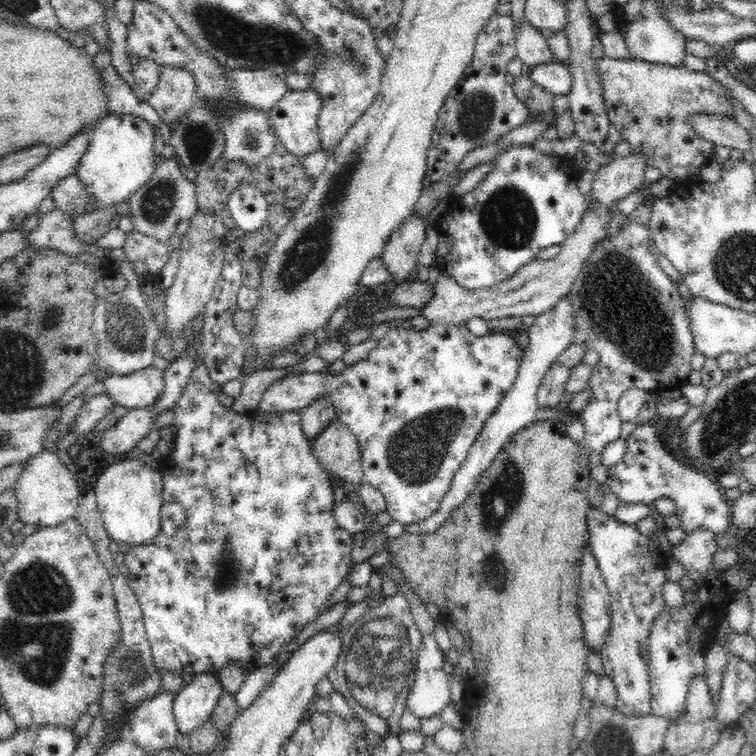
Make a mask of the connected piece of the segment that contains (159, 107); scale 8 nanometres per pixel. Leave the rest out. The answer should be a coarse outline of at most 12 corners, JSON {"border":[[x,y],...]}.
{"border":[[162,66],[148,94],[162,122],[177,123],[193,107],[192,71]]}

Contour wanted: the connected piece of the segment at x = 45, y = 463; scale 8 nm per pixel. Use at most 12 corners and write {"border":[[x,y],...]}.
{"border":[[44,450],[15,482],[18,518],[36,529],[75,516],[77,478]]}

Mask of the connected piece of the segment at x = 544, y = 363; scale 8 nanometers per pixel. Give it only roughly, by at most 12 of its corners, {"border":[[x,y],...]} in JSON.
{"border":[[564,296],[526,328],[514,386],[484,422],[438,510],[436,532],[473,492],[500,448],[538,420],[538,387],[569,345]]}

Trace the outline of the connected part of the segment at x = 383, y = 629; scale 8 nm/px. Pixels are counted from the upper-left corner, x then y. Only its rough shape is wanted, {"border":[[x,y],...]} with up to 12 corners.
{"border":[[399,588],[355,620],[334,692],[400,732],[421,640]]}

